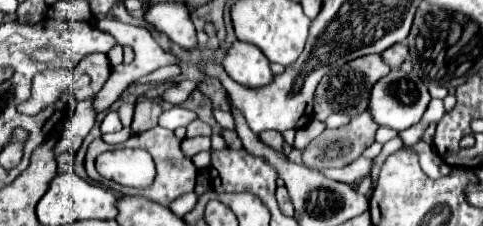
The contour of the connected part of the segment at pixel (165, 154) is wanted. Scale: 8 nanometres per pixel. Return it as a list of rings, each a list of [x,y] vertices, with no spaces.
[[[155,126],[155,128],[151,128],[151,130],[147,130],[147,132],[141,132],[141,134],[135,134],[135,136],[131,136],[131,138],[125,142],[125,146],[129,146],[129,148],[143,148],[143,150],[147,150],[147,152],[153,156],[153,160],[155,160],[157,178],[155,178],[155,182],[151,184],[151,188],[147,188],[147,190],[123,188],[123,186],[119,186],[119,184],[115,184],[115,182],[105,180],[105,178],[95,170],[95,156],[99,156],[101,152],[107,150],[107,144],[105,144],[101,138],[93,140],[91,146],[89,146],[87,156],[85,156],[85,170],[87,170],[87,174],[89,174],[91,180],[95,180],[95,182],[107,186],[109,190],[115,190],[115,192],[125,194],[125,196],[143,196],[143,198],[147,198],[147,200],[153,200],[153,202],[161,204],[161,206],[169,206],[175,198],[179,198],[179,196],[183,196],[183,194],[195,190],[197,174],[199,174],[199,170],[195,170],[195,164],[193,164],[189,158],[183,156],[179,144],[181,144],[181,140],[177,140],[171,130],[165,130],[165,128],[161,128],[161,126]]]

